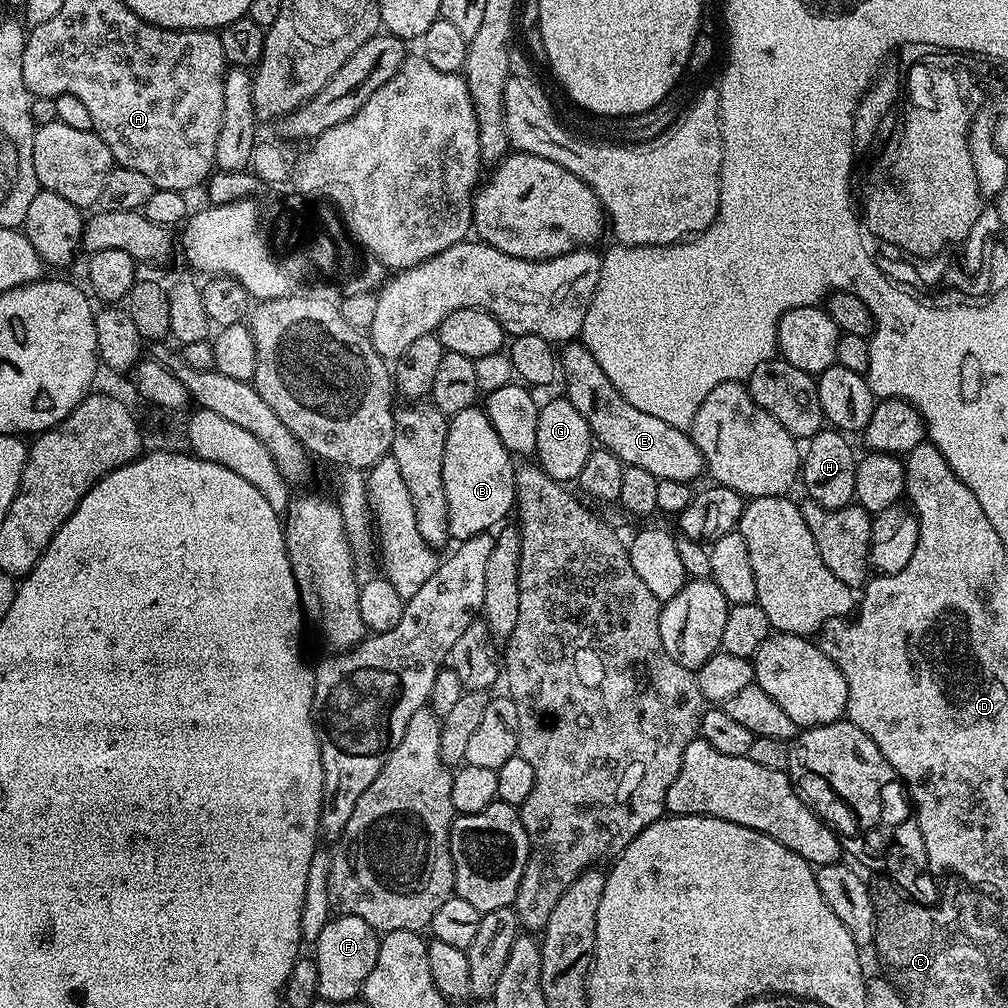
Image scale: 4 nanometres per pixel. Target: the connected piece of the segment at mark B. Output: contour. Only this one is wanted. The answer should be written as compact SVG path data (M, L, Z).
M473 406L450 417L446 434L446 454L442 458L442 482L446 486L448 535L453 541L459 542L468 540L471 536L485 535L504 520L502 518L508 511L513 511L516 502L517 465L512 464L512 460L514 461L513 453L508 452L502 444L483 407Z

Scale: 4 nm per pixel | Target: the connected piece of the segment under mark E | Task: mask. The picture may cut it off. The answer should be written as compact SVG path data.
M568 342L559 349L558 368L562 373L562 384L566 398L586 418L593 437L603 447L609 448L615 456L629 468L650 470L657 480L695 481L699 472L705 471L704 459L691 435L683 428L670 426L670 422L662 422L662 418L654 418L638 410L638 406L630 406L618 390L614 390L614 382L606 378L602 366L590 354L590 350L582 342Z

